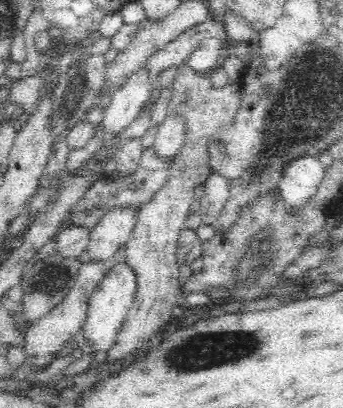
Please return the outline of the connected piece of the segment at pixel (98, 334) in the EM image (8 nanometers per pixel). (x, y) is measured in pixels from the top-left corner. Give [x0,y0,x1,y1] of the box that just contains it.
[81,262,137,352]

